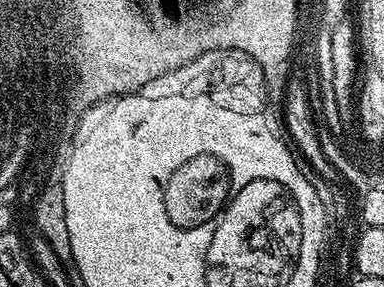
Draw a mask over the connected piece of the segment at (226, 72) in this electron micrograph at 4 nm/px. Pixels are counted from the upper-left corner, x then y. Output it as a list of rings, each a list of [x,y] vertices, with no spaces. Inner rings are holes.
[[[207,51],[190,60],[189,64],[173,72],[165,72],[157,80],[139,87],[142,94],[203,94],[211,100],[223,100],[221,109],[232,115],[243,116],[243,112],[265,112],[265,76],[261,65],[243,51]]]

